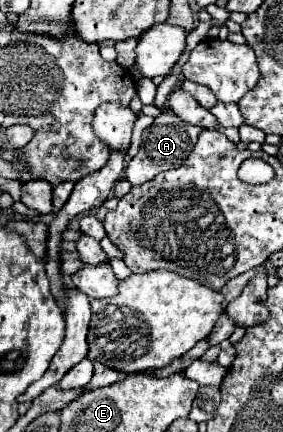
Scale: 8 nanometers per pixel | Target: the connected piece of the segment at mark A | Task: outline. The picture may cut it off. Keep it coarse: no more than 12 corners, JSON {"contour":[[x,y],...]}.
{"contour":[[161,112],[127,164],[131,184],[187,160],[201,128]]}

